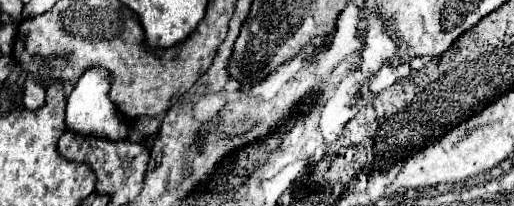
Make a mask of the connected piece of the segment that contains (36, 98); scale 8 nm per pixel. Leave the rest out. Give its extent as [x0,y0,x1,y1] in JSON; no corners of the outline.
[24,81,46,109]

